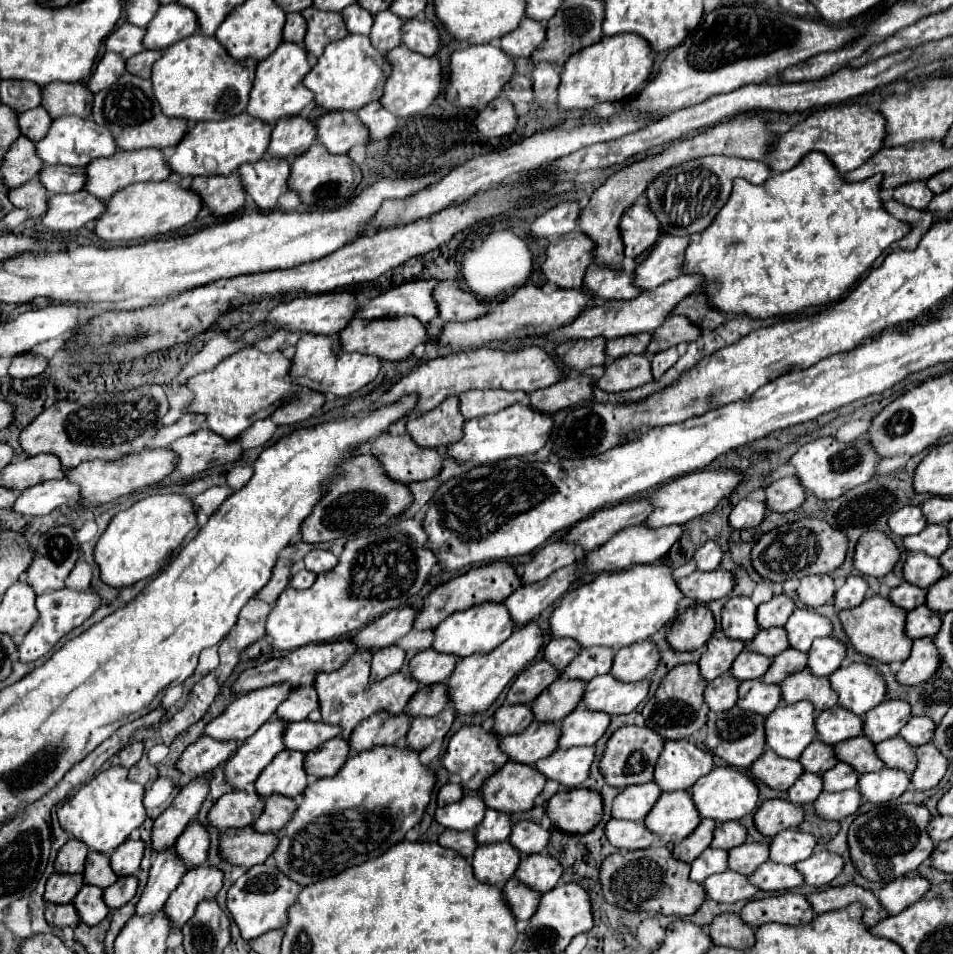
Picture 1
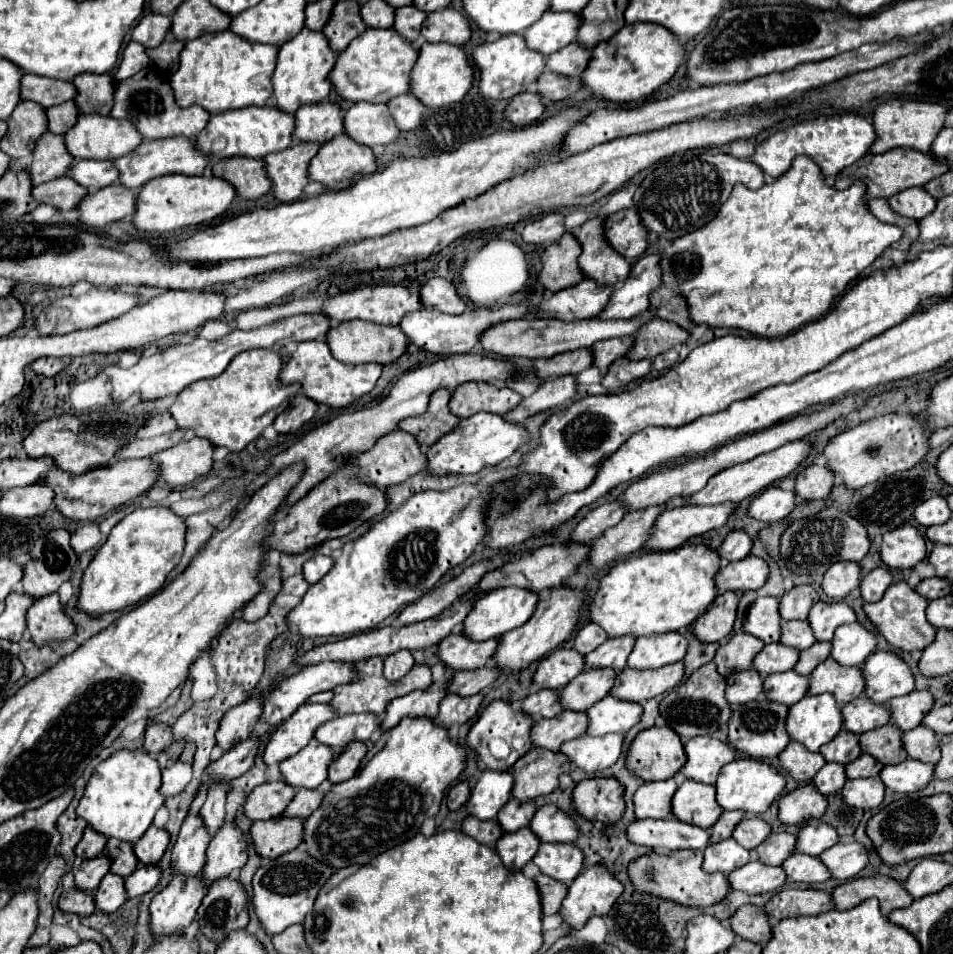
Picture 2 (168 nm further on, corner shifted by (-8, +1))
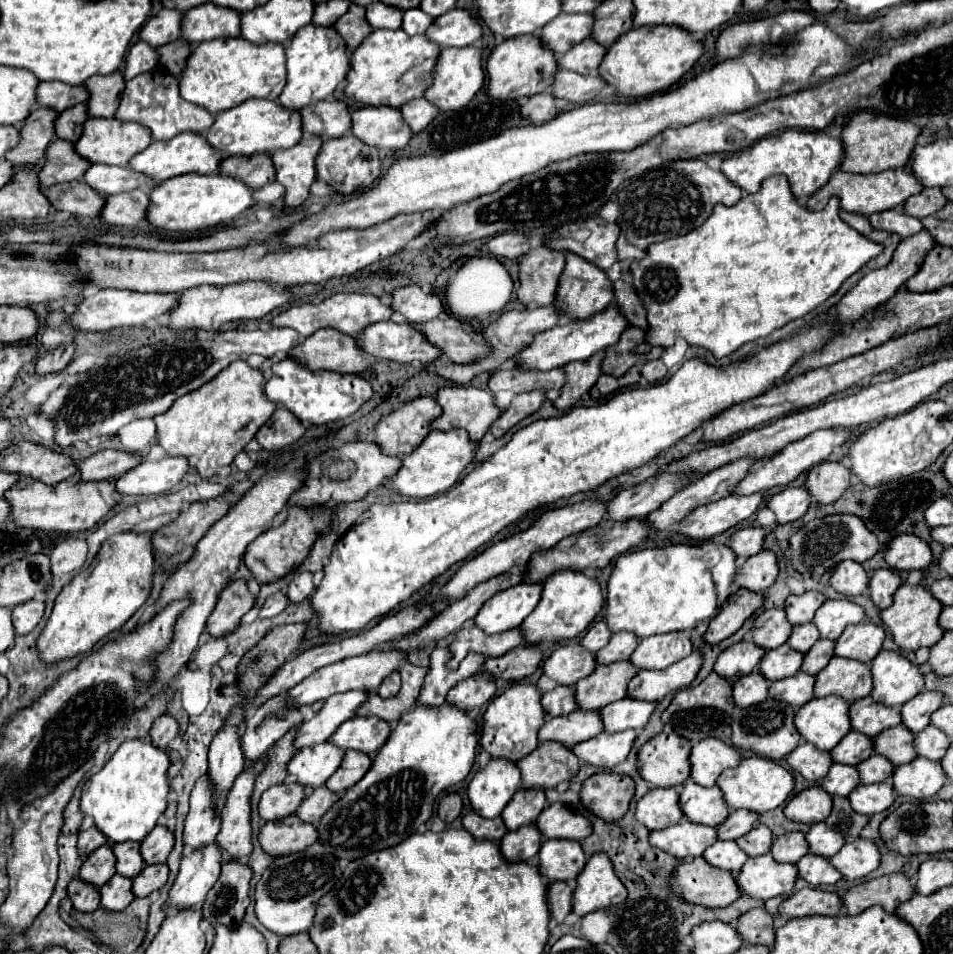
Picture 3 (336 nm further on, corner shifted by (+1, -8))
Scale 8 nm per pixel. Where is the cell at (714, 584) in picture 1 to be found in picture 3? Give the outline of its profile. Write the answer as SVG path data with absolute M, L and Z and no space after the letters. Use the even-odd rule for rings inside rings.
M760 551L750 559L738 563L738 573L734 575L734 587L752 589L754 593L764 593L772 587L778 577L778 563L774 553Z

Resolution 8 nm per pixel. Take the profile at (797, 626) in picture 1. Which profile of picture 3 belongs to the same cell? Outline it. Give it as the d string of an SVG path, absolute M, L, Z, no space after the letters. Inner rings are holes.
M848 599L826 601L814 615L814 625L822 639L838 639L846 625L860 623L864 619L864 609Z

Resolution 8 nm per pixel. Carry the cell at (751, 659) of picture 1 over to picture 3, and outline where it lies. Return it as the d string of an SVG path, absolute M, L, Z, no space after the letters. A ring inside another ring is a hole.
M782 645L778 649L770 649L764 653L764 657L758 665L758 671L768 681L778 681L778 677L768 677L768 675L780 675L784 679L784 677L798 673L798 669L802 665L802 657L804 657L802 653L790 649L788 645Z

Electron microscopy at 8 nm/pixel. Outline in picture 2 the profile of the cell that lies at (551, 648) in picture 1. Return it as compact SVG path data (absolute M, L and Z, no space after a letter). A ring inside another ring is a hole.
M589 622L589 624L585 624L585 626L577 632L577 636L575 636L575 640L573 640L573 648L575 648L577 652L581 652L581 654L589 654L589 652L593 652L597 646L601 646L607 638L609 638L607 632L605 632L599 624Z

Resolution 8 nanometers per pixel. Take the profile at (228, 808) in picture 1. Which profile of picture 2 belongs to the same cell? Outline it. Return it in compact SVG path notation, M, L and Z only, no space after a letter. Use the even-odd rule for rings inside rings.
M283 780L261 784L247 796L245 814L251 820L269 820L281 816L289 806L289 802L293 800L295 792L297 790L287 782L283 784Z

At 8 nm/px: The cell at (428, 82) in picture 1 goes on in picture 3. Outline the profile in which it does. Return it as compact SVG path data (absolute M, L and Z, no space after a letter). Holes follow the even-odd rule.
M476 45L470 47L450 47L442 49L434 67L434 81L430 89L426 89L424 99L436 105L440 111L456 111L466 107L478 89L484 85L484 71L482 71L482 49Z

